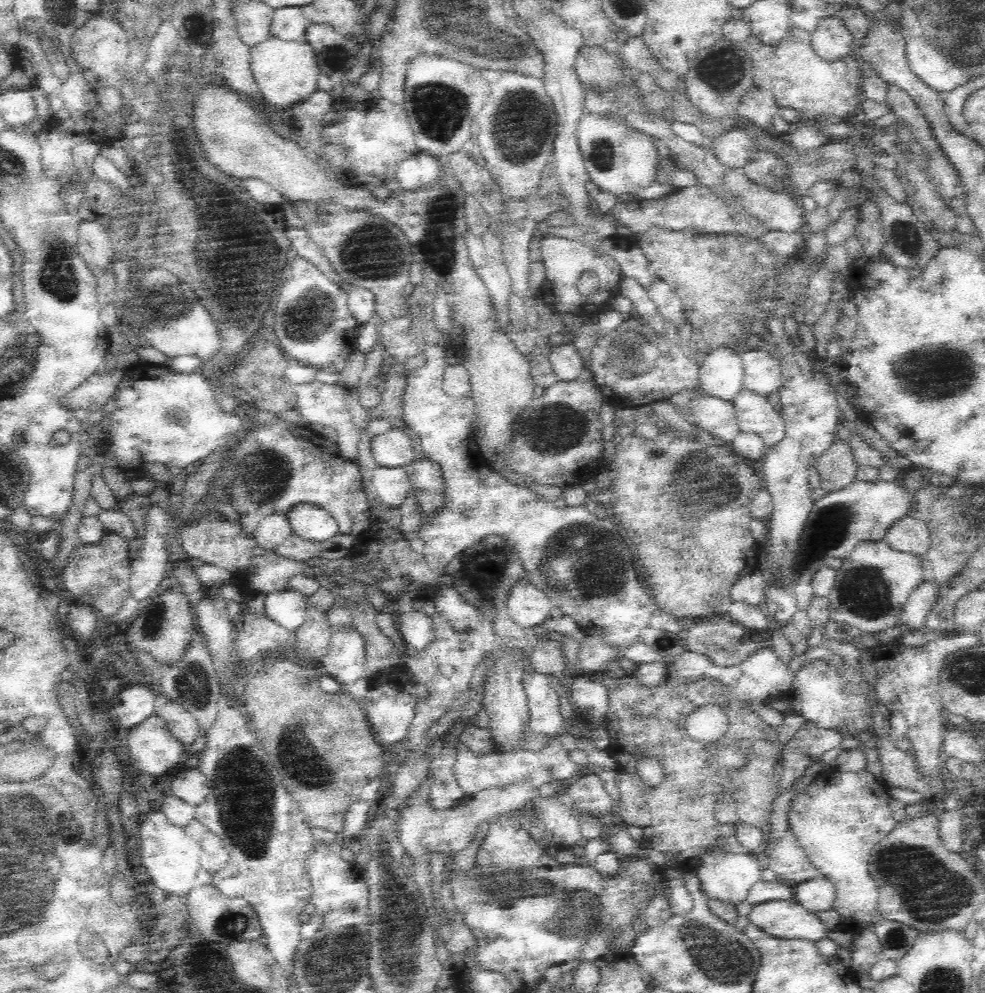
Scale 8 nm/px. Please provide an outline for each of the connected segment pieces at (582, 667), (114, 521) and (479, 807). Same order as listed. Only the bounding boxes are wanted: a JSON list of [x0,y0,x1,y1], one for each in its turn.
[[578,634,623,673],[97,503,143,560],[396,780,538,860]]

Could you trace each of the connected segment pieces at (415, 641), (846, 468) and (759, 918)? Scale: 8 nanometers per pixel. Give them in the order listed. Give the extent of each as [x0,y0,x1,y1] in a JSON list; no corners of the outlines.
[[395,611,433,652],[814,438,859,492],[748,900,827,942]]

